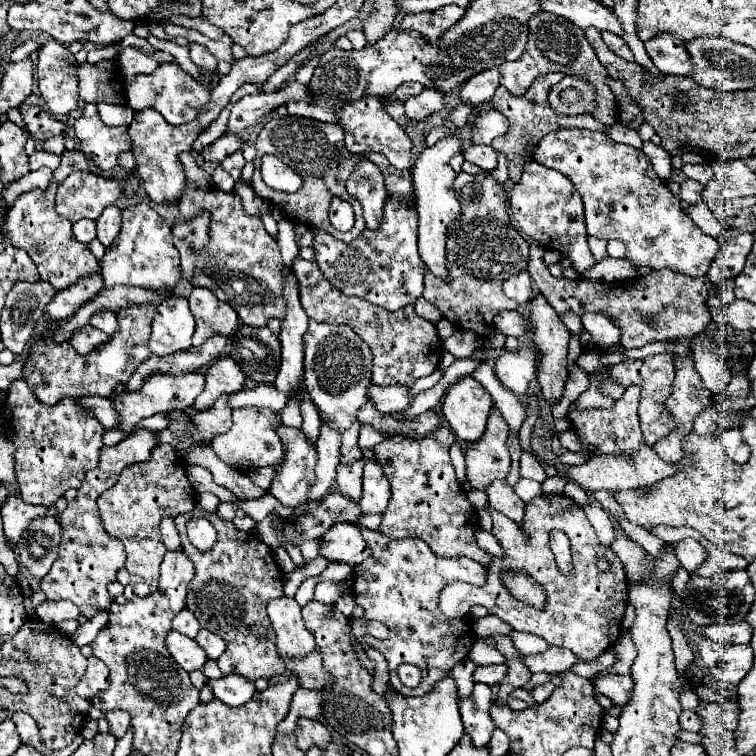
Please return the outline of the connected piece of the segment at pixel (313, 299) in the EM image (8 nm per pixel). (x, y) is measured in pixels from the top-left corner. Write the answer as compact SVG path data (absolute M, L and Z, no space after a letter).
M296 258L292 264L292 270L298 278L302 308L312 320L328 322L328 324L346 324L370 346L372 356L374 356L374 368L372 368L374 384L410 386L414 380L428 376L438 368L440 338L438 338L436 326L420 318L412 306L406 306L396 312L388 312L358 296L352 296L352 298L344 296L322 276L322 272L318 270L314 262Z

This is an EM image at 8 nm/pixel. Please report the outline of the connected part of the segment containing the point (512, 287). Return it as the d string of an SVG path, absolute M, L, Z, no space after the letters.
M524 270L516 276L510 276L508 280L504 280L504 294L512 300L516 300L518 304L526 304L528 300L532 300L534 292L532 292L532 280L530 274Z

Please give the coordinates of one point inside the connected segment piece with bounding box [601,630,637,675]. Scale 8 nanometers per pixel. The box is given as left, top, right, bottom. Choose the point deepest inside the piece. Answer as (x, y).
(626, 651)

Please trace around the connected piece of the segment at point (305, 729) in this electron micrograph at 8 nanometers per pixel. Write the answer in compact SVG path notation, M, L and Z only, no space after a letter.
M298 718L296 726L296 736L298 736L298 748L308 750L312 746L326 746L328 742L328 728L320 720L310 720L310 718Z

